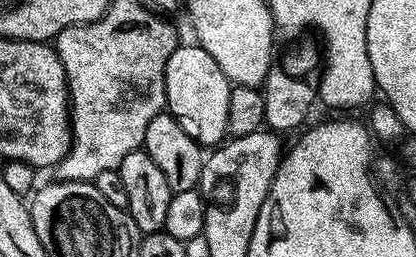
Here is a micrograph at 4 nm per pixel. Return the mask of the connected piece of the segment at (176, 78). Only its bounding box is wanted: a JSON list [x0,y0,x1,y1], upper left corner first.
[164,44,232,147]

